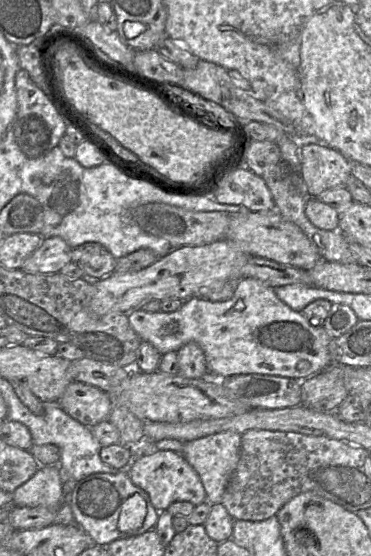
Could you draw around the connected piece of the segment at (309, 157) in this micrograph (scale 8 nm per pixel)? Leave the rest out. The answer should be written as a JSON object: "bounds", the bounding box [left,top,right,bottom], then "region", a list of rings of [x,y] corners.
{"bounds":[300,143,352,196],"region":[[[322,143],[302,144],[300,151],[300,174],[311,196],[345,186],[351,175],[352,162],[343,154]]]}

